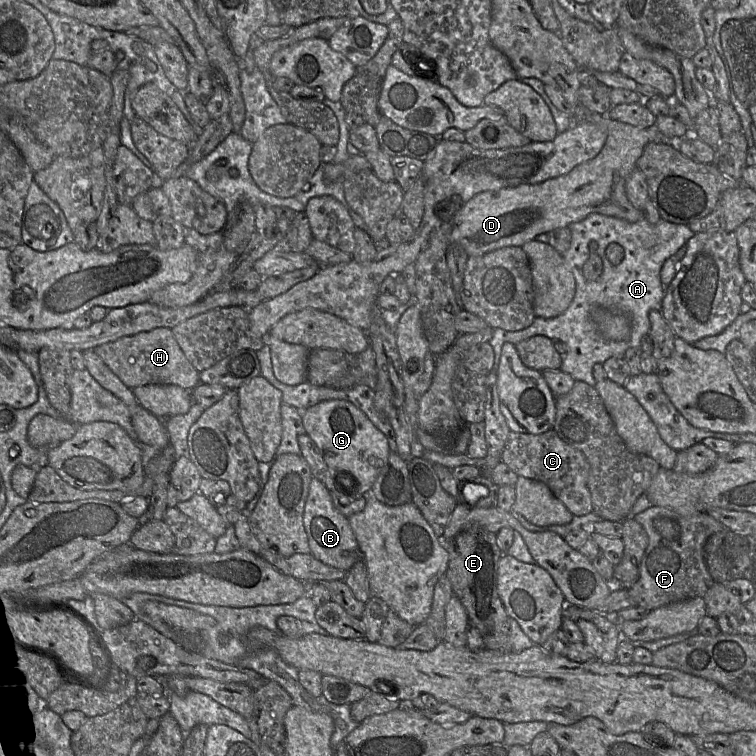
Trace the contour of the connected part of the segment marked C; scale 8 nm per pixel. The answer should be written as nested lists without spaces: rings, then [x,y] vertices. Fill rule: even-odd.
[[[554,430],[541,434],[510,431],[501,460],[518,476],[544,482],[574,516],[593,512],[588,488],[590,465],[580,450],[565,443]]]

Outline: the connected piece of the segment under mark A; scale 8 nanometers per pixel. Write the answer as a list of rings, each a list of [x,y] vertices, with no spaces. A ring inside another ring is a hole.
[[[592,213],[584,220],[571,223],[567,227],[571,230],[572,240],[569,249],[562,255],[575,279],[575,295],[571,304],[556,317],[536,317],[529,327],[522,330],[506,331],[494,328],[493,336],[488,343],[493,347],[494,364],[498,372],[502,346],[506,342],[516,345],[535,335],[562,341],[567,345],[568,350],[560,369],[570,374],[575,380],[594,387],[596,384],[592,370],[594,364],[603,364],[610,357],[624,358],[627,349],[641,348],[642,337],[648,335],[650,331],[649,312],[662,309],[666,288],[661,282],[660,275],[663,263],[675,255],[695,234],[687,225],[670,223],[662,218],[656,224],[650,224],[645,219],[631,223],[600,213]],[[591,241],[597,243],[596,253],[603,263],[603,272],[594,281],[588,281],[582,272],[583,265],[590,256],[589,243]],[[611,243],[619,244],[624,250],[623,260],[618,265],[613,265],[605,254],[606,248]],[[597,307],[624,314],[630,319],[631,333],[628,340],[607,340],[600,334],[592,319],[592,312]]]

